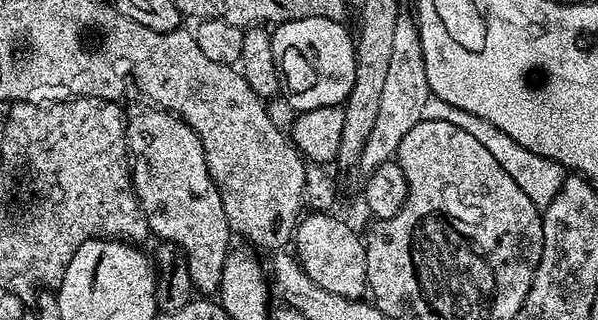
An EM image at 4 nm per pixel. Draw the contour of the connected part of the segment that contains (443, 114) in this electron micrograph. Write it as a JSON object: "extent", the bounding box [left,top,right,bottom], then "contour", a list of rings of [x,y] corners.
{"extent":[422,96,568,208],"contour":[[[432,96],[425,102],[422,120],[448,120],[448,124],[456,124],[456,128],[464,128],[464,132],[468,132],[468,136],[480,140],[480,144],[484,144],[484,148],[488,148],[488,152],[492,152],[493,158],[500,163],[500,168],[504,168],[504,172],[508,172],[508,176],[512,176],[512,180],[516,180],[518,187],[524,191],[524,196],[528,196],[528,200],[532,200],[532,204],[536,204],[540,208],[552,204],[556,192],[560,192],[564,180],[568,177],[566,167],[556,160],[545,158],[516,144],[516,140],[512,140],[512,136],[508,136],[504,132],[500,132],[500,128],[488,124],[488,120],[484,120],[480,116],[472,116],[472,112],[464,112],[439,98]]]}

